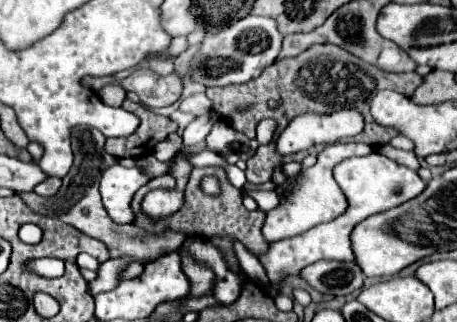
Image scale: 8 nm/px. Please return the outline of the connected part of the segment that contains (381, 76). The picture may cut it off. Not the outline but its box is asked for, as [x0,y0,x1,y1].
[206,45,422,145]

